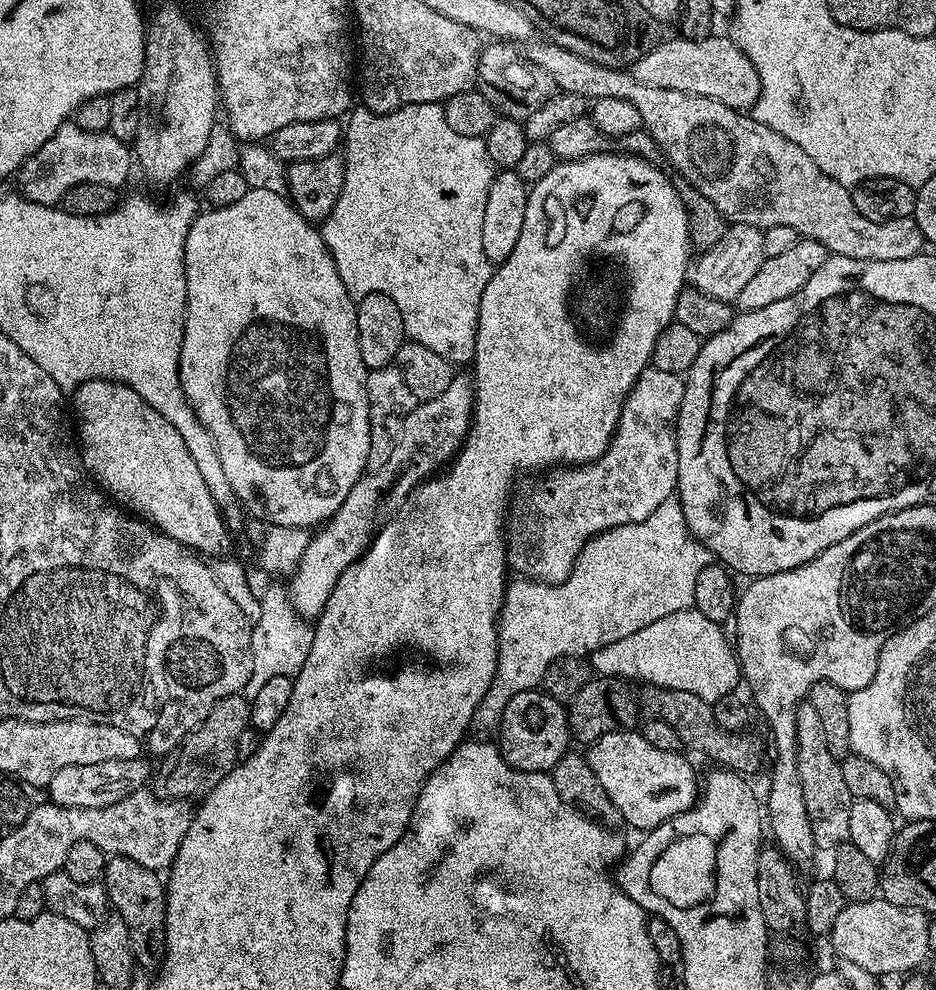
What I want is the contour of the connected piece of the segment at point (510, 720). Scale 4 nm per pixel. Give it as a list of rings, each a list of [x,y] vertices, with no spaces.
[[[543,690],[514,694],[514,698],[506,702],[506,710],[502,710],[499,732],[500,756],[511,768],[523,772],[551,773],[552,767],[570,751],[568,709]]]

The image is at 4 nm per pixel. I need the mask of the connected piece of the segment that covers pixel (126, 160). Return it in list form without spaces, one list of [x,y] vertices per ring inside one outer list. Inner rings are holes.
[[[69,122],[62,125],[54,138],[50,138],[50,142],[42,145],[21,166],[19,191],[28,200],[56,206],[69,190],[82,182],[98,182],[119,189],[120,184],[127,182],[132,168],[134,172],[134,152],[129,145],[114,138],[109,131],[91,132],[75,122]]]

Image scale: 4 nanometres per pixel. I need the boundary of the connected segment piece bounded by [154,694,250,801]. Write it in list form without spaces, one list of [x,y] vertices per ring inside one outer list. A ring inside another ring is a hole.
[[[243,694],[222,698],[222,702],[218,702],[214,706],[214,710],[210,710],[210,714],[206,714],[203,722],[179,744],[175,752],[163,757],[164,769],[157,776],[155,773],[154,776],[156,795],[163,796],[166,800],[191,801],[192,796],[203,798],[207,796],[210,790],[214,790],[214,786],[218,786],[218,782],[222,782],[222,778],[226,778],[226,774],[230,774],[230,770],[236,767],[238,763],[236,747],[238,746],[238,737],[243,734],[245,728],[249,727],[249,703],[250,700]]]

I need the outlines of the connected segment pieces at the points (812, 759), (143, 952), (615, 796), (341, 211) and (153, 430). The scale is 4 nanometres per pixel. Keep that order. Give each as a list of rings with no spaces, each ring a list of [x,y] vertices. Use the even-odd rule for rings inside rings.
[[[801,704],[796,711],[796,739],[794,741],[794,759],[798,762],[798,778],[802,782],[802,798],[806,798],[806,814],[810,818],[810,830],[814,834],[817,849],[834,850],[840,844],[849,843],[850,806],[853,796],[846,790],[846,781],[842,778],[840,761],[830,754],[830,746],[826,746],[826,733],[822,731],[814,706]]]
[[[108,856],[104,865],[102,883],[108,903],[115,915],[126,922],[130,930],[130,946],[134,950],[137,965],[144,970],[156,970],[164,963],[166,950],[166,891],[161,873],[151,872],[146,866],[125,856]]]
[[[617,730],[602,734],[587,749],[590,770],[602,782],[602,790],[614,802],[621,821],[625,820],[632,828],[651,830],[690,810],[698,799],[698,776],[680,752],[667,752],[650,746],[636,730]]]
[[[404,104],[393,112],[372,112],[363,106],[356,106],[351,109],[347,120],[342,132],[342,194],[334,210],[322,221],[322,235],[334,258],[334,266],[338,266],[338,278],[342,278],[342,286],[346,286],[353,298],[369,296],[372,292],[386,294],[386,298],[398,306],[405,337],[411,343],[426,346],[426,350],[434,350],[434,354],[440,354],[453,366],[467,365],[476,352],[476,323],[482,290],[486,290],[486,282],[490,282],[494,271],[494,266],[486,258],[486,250],[482,250],[482,214],[486,214],[486,194],[490,194],[490,182],[494,175],[494,165],[488,157],[484,141],[478,136],[467,136],[458,134],[458,130],[450,130],[450,122],[446,122],[446,114],[440,104]]]
[[[91,380],[85,384],[79,384],[74,389],[70,396],[70,408],[71,411],[72,408],[76,411],[76,420],[80,423],[80,436],[78,432],[80,459],[85,469],[94,477],[95,483],[99,485],[115,503],[123,506],[131,515],[148,521],[153,528],[157,528],[170,538],[174,538],[179,544],[184,544],[187,548],[191,548],[193,553],[203,554],[205,557],[212,556],[211,558],[220,558],[227,553],[224,551],[227,550],[228,539],[230,539],[228,525],[224,523],[224,517],[220,515],[218,506],[214,502],[214,497],[212,497],[209,488],[206,486],[206,478],[202,478],[202,474],[198,470],[198,462],[194,462],[190,450],[186,450],[186,442],[182,442],[182,434],[178,434],[178,430],[174,430],[174,426],[170,422],[166,422],[166,418],[162,418],[162,414],[158,414],[158,410],[154,410],[154,406],[146,403],[142,398],[142,394],[130,390],[130,386],[119,384],[113,380]]]

